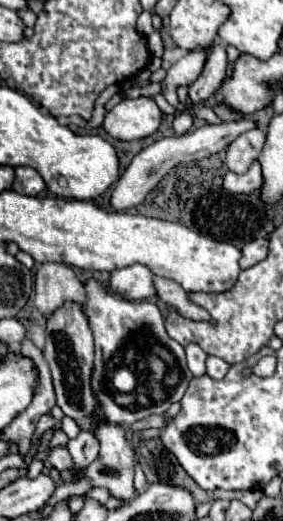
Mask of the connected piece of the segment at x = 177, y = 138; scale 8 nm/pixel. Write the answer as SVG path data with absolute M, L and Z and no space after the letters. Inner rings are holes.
M240 119L240 121L228 121L228 123L218 123L218 125L210 125L210 123L204 123L202 127L194 129L194 131L188 131L184 135L174 135L174 137L168 137L168 139L160 139L152 145L148 145L146 149L142 149L134 159L132 163L128 165L128 169L122 173L122 177L118 179L114 191L112 191L112 207L116 207L118 211L124 211L124 209L130 209L130 207L136 207L140 205L146 195L160 183L160 179L172 169L176 167L178 163L190 163L190 161L198 161L198 159L204 159L204 157L210 157L222 149L226 149L238 135L246 133L248 129L256 129L258 125L254 121L248 121L248 119Z

